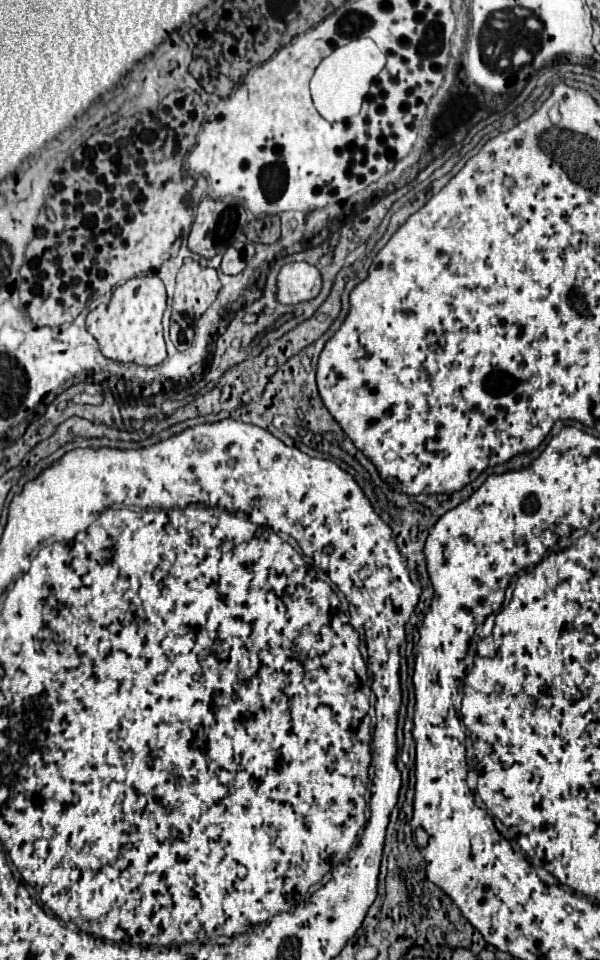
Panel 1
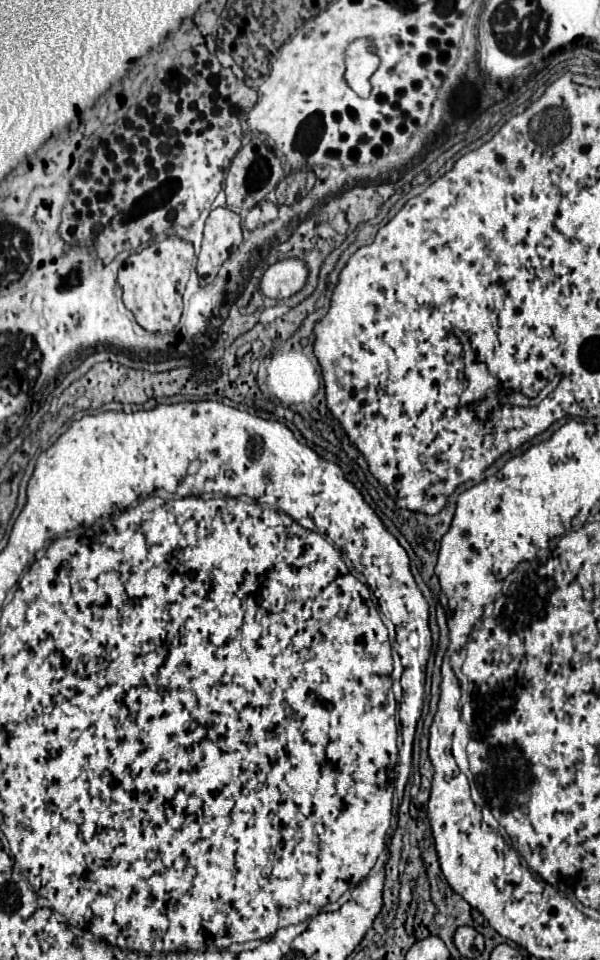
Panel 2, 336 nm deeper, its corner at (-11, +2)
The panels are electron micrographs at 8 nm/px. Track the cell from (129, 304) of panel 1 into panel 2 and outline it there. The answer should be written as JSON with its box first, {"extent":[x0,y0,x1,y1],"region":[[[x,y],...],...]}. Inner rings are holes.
{"extent":[118,234,194,332],"region":[[[170,234],[162,240],[150,242],[144,250],[128,256],[118,272],[118,284],[124,292],[124,304],[134,312],[136,322],[148,332],[170,332],[182,314],[182,294],[190,276],[194,260],[192,242]]]}

